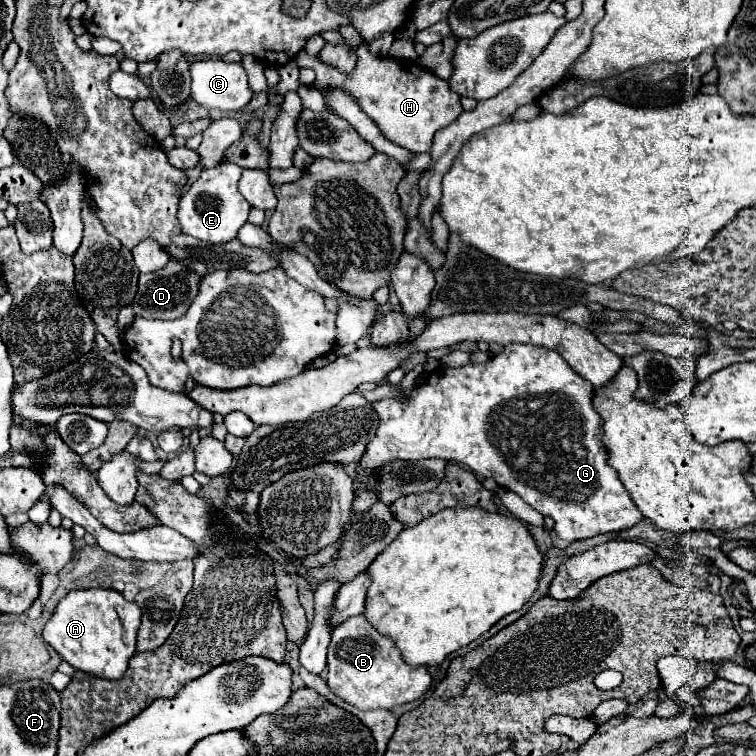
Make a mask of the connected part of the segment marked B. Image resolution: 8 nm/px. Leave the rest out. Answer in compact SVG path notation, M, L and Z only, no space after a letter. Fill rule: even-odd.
M354 615L332 631L326 681L336 695L360 709L394 709L400 703L420 699L428 691L432 677L426 667L410 667L394 641L370 627L364 615Z

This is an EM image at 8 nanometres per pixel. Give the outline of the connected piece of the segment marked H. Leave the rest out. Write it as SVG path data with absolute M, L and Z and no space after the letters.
M366 43L360 45L356 55L358 65L350 75L344 75L334 67L324 65L317 57L308 55L304 49L294 60L298 66L310 66L316 71L316 81L312 87L316 87L318 91L322 91L324 87L342 87L352 97L356 97L360 107L376 121L386 139L410 149L412 153L428 153L436 131L456 121L458 115L464 111L460 105L460 95L454 95L454 91L450 91L450 83L422 69L416 61L374 57L368 51Z

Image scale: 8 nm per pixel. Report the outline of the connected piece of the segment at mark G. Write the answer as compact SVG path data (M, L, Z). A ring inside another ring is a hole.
M510 343L500 355L490 357L480 365L438 367L438 371L430 373L406 401L380 399L372 403L378 413L378 429L374 439L366 445L366 455L362 455L356 465L364 477L362 487L354 491L348 525L356 523L374 503L378 503L376 485L380 481L380 469L386 463L436 457L464 463L482 477L494 477L500 487L518 493L542 515L550 515L554 519L554 531L566 541L582 541L634 527L642 519L642 513L630 501L618 473L606 463L602 419L592 407L592 389L594 387L590 387L562 355L538 345Z

